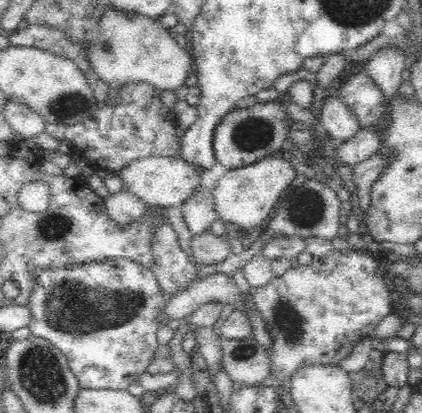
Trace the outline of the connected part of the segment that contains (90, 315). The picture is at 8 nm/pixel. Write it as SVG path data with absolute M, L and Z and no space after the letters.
M115 258L115 259L103 259L103 261L91 261L91 263L83 263L83 265L71 265L71 267L37 267L33 271L31 277L33 284L33 291L31 291L31 297L27 301L27 308L33 312L33 319L29 323L30 335L37 336L38 338L47 339L47 341L55 344L67 358L69 362L69 368L73 374L77 377L79 385L82 389L113 389L117 391L128 390L128 388L138 381L139 377L146 372L147 366L152 363L152 359L155 350L159 346L157 343L157 330L160 325L160 311L165 305L167 298L164 295L164 291L159 286L159 282L155 277L155 274L148 267L135 263L130 259Z

